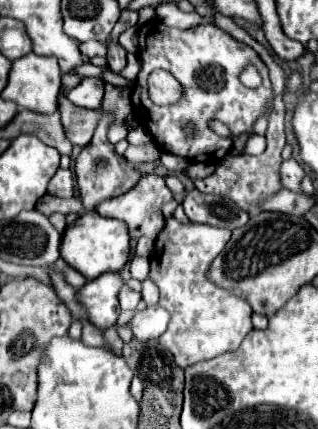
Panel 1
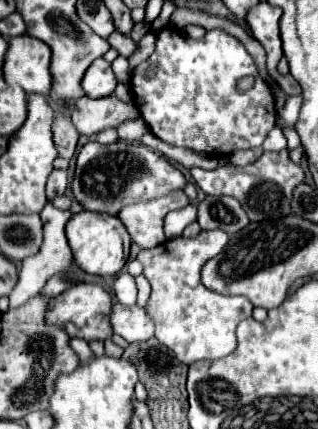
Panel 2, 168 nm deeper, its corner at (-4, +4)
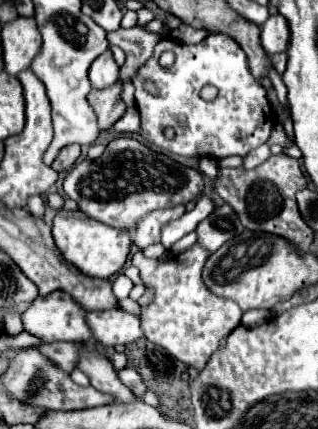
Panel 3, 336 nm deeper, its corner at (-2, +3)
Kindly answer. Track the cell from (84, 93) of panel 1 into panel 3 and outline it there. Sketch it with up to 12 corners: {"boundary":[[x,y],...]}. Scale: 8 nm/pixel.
{"boundary":[[111,49],[89,69],[95,89],[111,87],[119,79],[119,65]]}

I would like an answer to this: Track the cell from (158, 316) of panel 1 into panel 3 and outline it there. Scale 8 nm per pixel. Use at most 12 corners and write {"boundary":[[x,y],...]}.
{"boundary":[[119,309],[85,319],[101,347],[143,337],[139,319]]}

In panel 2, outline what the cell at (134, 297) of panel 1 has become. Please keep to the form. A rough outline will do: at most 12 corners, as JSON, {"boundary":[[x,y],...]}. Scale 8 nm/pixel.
{"boundary":[[127,270],[113,282],[123,306],[137,304],[137,286]]}

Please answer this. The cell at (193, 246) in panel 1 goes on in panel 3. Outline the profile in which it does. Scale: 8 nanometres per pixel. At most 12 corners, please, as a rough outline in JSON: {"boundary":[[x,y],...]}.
{"boundary":[[199,245],[133,265],[145,337],[199,371],[241,323],[205,289]]}

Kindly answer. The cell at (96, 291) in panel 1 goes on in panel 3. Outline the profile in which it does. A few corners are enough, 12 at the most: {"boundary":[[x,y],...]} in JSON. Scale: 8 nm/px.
{"boundary":[[55,291],[21,315],[23,331],[53,341],[91,341],[85,309]]}

